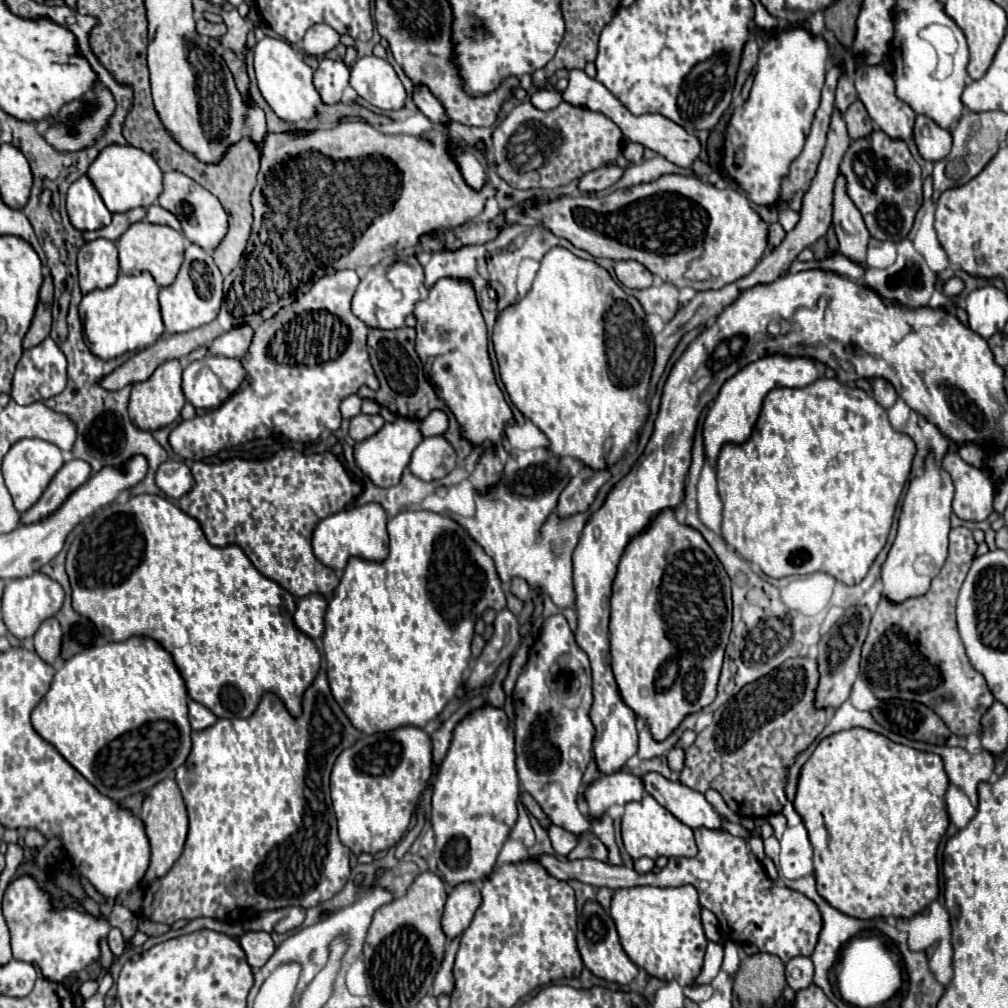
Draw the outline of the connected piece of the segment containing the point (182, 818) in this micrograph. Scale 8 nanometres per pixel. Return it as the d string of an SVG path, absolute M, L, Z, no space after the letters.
M163 779L155 787L151 787L151 791L147 791L139 817L145 823L147 837L151 843L151 865L145 873L145 883L151 883L155 877L163 877L163 873L167 873L171 865L179 859L187 837L187 811L175 779Z

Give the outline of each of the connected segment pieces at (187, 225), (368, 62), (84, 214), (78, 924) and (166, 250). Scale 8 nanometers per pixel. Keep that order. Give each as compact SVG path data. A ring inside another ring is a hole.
M179 171L165 173L163 185L165 185L165 189L159 195L159 205L163 209L171 211L179 219L183 235L191 243L199 245L207 253L213 253L219 247L221 239L227 235L227 229L229 229L229 217L227 217L227 211L223 209L223 205L219 203L219 199L213 193L209 193L205 187L195 183L191 177L183 175Z
M367 55L351 67L351 87L371 105L389 111L405 107L405 87L389 61Z
M87 175L69 187L67 215L71 225L79 231L95 231L111 223L111 213Z
M31 877L15 879L3 895L3 915L11 931L13 959L33 963L41 969L43 977L61 983L65 977L79 973L101 957L99 943L109 933L109 923L87 911L63 909L55 911L47 893ZM41 941L47 941L45 945Z
M139 221L119 237L117 249L119 249L119 265L123 273L135 275L139 271L149 271L159 287L167 287L175 281L179 267L183 263L185 237L167 225L153 225L147 221Z

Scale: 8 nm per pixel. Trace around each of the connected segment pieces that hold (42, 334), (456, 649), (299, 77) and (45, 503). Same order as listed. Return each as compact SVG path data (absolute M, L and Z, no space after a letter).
M49 275L43 279L35 317L31 321L31 327L25 335L25 339L23 339L23 349L39 345L49 335L49 331L51 331L51 301L53 301L53 281Z
M405 509L387 523L389 531L389 555L385 561L367 561L367 559L355 559L351 557L345 573L341 577L339 587L335 589L333 599L329 601L327 613L325 613L325 633L323 633L323 651L325 651L325 667L327 667L327 677L329 677L329 687L335 697L335 701L341 705L343 713L349 717L349 721L363 733L375 733L375 731L387 731L387 729L397 729L403 725L415 725L415 727L425 727L429 721L433 721L443 707L455 697L459 685L463 683L463 673L469 665L471 659L471 639L473 639L473 627L477 617L485 613L485 609L495 609L501 611L505 607L505 593L501 589L501 579L495 571L495 565L491 557L483 551L483 547L469 537L469 533L451 517L433 513L433 511L413 511Z
M263 37L255 45L255 75L259 91L271 109L289 123L303 123L303 119L311 119L315 115L315 107L319 101L319 93L313 87L313 71L301 59L301 53L295 51L287 41L275 37Z
M79 459L67 461L61 467L61 471L51 479L51 483L45 489L45 493L41 495L41 499L21 515L21 525L31 525L35 521L43 521L43 517L49 517L51 513L55 513L59 509L59 505L63 505L63 501L67 501L67 497L75 489L79 489L81 485L87 483L89 477L91 477L91 467L85 461L79 461Z

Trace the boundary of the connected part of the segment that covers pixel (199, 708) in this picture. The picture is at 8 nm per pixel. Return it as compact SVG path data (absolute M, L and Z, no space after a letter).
M189 701L189 721L193 729L205 729L211 727L217 721L217 717L197 701Z

